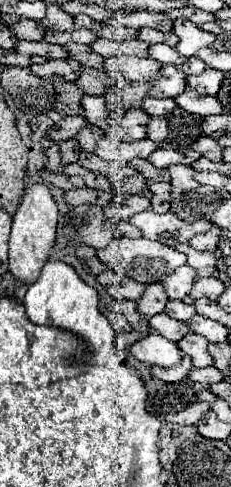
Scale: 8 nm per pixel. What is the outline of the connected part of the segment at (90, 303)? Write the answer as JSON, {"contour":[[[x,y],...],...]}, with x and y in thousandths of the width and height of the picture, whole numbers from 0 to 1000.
{"contour":[[[203,534],[169,571],[117,587],[108,632],[117,632],[126,657],[152,665],[255,669],[255,674],[342,686],[351,694],[377,698],[403,723],[403,743],[472,747],[472,735],[498,723],[506,682],[489,678],[472,653],[429,637],[429,600],[403,587],[377,587],[333,567],[316,546],[255,538],[255,534]]]}

